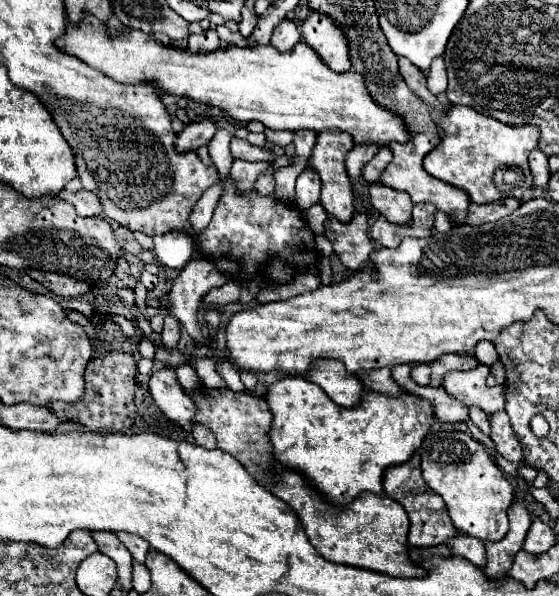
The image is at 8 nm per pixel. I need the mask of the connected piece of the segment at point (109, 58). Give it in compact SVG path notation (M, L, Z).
M86 16L80 24L68 24L66 34L56 40L56 46L116 82L136 84L146 80L168 94L218 106L238 122L258 120L272 130L342 130L354 138L354 144L378 146L408 142L410 136L408 124L400 114L372 102L372 94L358 72L332 72L304 42L298 42L290 52L278 52L274 46L232 46L208 54L192 54L162 46L140 30L110 32L94 16Z

